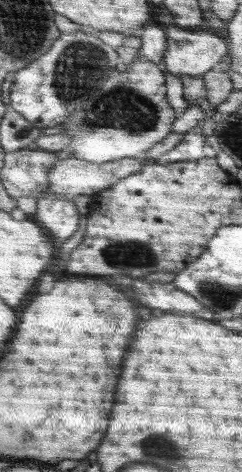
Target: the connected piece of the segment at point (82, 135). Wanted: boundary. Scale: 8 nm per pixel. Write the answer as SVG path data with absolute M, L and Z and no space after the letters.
M137 55L126 71L113 74L111 78L107 78L102 83L102 87L98 88L82 105L85 108L79 108L67 118L67 121L61 123L65 128L64 134L71 138L68 147L75 150L73 157L89 162L89 164L103 164L127 157L140 158L146 154L155 144L169 136L171 126L175 122L175 112L167 104L165 92L167 92L165 76L157 68L157 64L149 62L144 56Z

